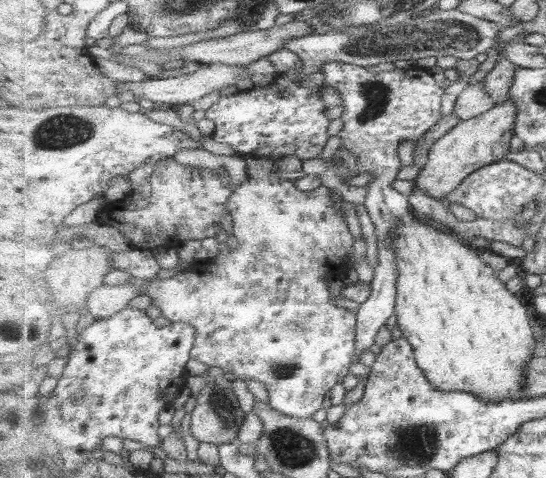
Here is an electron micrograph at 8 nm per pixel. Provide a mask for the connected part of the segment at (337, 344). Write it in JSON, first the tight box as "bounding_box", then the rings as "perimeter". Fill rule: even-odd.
{"bounding_box":[121,176,358,419],"perimeter":[[[279,176],[261,179],[250,178],[233,192],[233,195],[227,201],[227,206],[231,218],[234,220],[233,230],[229,233],[238,241],[236,248],[230,248],[227,254],[220,254],[212,261],[203,262],[203,266],[199,268],[196,275],[190,275],[181,270],[172,277],[155,279],[155,281],[150,281],[149,284],[133,285],[133,287],[131,285],[123,286],[121,300],[125,304],[125,298],[129,302],[129,300],[133,300],[134,296],[150,297],[159,306],[162,315],[169,319],[169,322],[187,322],[197,329],[196,342],[192,349],[193,359],[206,364],[209,368],[219,366],[225,372],[231,372],[235,379],[247,380],[249,378],[249,380],[262,382],[270,397],[269,406],[278,410],[281,414],[285,414],[285,416],[299,419],[313,418],[313,414],[317,410],[323,409],[323,402],[328,399],[327,394],[331,392],[331,388],[335,388],[337,384],[343,382],[343,378],[349,374],[349,366],[356,360],[358,313],[333,304],[333,295],[331,295],[331,290],[327,286],[327,282],[331,280],[331,274],[335,280],[341,280],[344,273],[349,270],[350,266],[347,264],[346,258],[347,254],[354,251],[355,236],[349,232],[349,224],[347,224],[343,213],[335,207],[332,190],[325,188],[325,186],[321,186],[312,192],[302,192],[296,186],[295,181],[289,181]]]}

